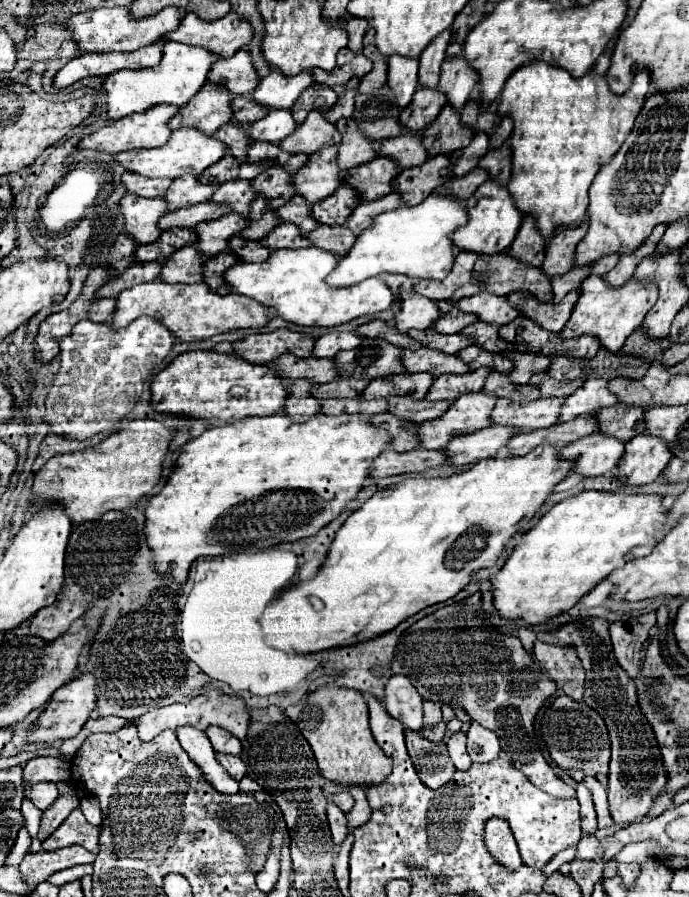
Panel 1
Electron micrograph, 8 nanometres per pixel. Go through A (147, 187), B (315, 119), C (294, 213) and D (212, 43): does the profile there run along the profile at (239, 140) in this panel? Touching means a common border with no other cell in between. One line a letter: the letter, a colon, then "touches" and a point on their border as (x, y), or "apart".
A: apart
B: apart
C: apart
D: apart

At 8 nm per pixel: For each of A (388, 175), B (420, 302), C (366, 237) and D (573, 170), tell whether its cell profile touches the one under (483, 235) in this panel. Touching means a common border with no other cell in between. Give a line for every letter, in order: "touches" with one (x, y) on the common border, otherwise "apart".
A: apart
B: apart
C: touches (460, 226)
D: touches (514, 200)

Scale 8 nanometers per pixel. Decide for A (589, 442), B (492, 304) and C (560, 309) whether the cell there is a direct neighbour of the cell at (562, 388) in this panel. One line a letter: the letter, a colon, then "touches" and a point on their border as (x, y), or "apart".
A: apart
B: apart
C: apart

